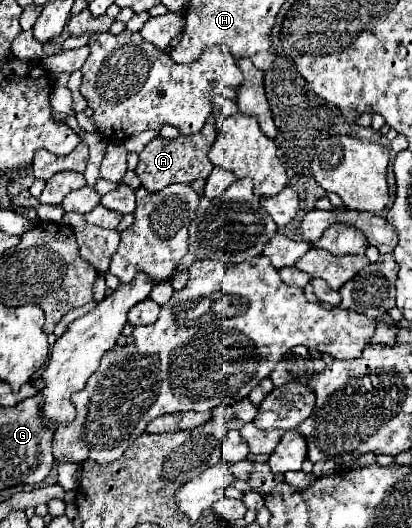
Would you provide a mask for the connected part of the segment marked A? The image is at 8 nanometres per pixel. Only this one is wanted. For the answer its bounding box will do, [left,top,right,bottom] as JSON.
[134,117,216,191]

